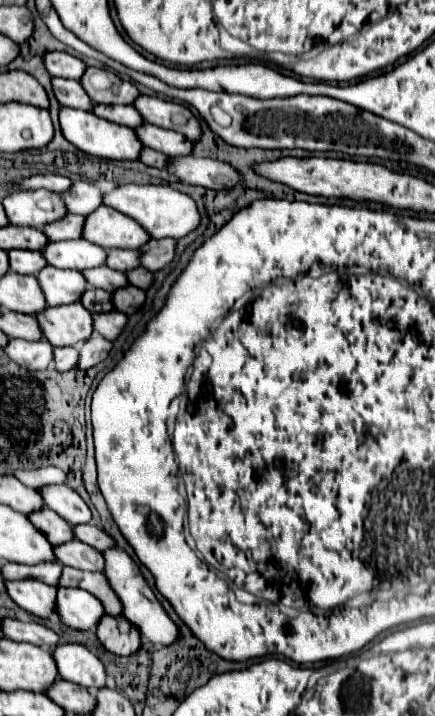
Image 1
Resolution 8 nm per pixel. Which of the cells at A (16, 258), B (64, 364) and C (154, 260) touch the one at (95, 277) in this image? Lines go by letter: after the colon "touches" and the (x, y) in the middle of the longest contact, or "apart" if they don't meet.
A: apart
B: apart
C: apart

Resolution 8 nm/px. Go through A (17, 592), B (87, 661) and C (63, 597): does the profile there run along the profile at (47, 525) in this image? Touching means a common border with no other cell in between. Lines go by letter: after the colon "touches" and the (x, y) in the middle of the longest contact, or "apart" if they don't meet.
A: apart
B: apart
C: apart

